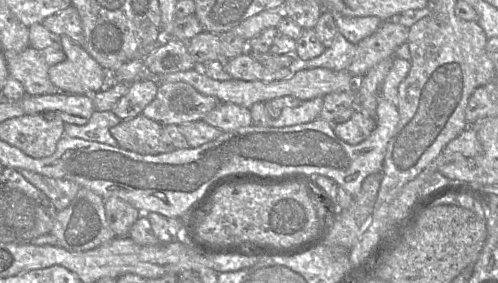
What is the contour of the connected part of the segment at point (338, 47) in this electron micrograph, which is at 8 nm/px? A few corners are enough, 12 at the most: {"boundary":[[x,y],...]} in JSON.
{"boundary":[[338,33],[318,57],[300,67],[347,70],[356,45]]}

